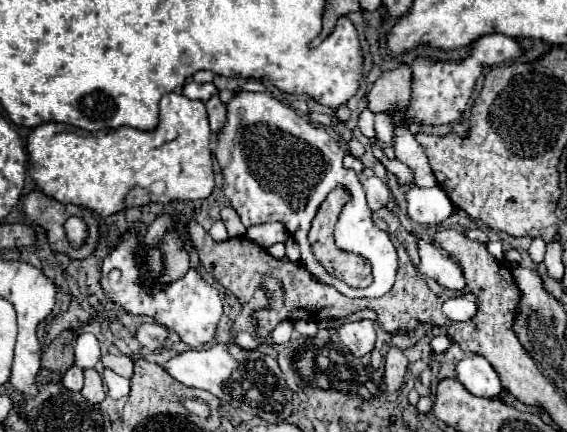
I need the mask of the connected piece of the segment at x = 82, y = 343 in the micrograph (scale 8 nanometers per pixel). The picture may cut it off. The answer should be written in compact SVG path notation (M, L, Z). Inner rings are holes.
M92 333L79 335L74 347L74 364L83 369L94 368L100 358L97 338Z

